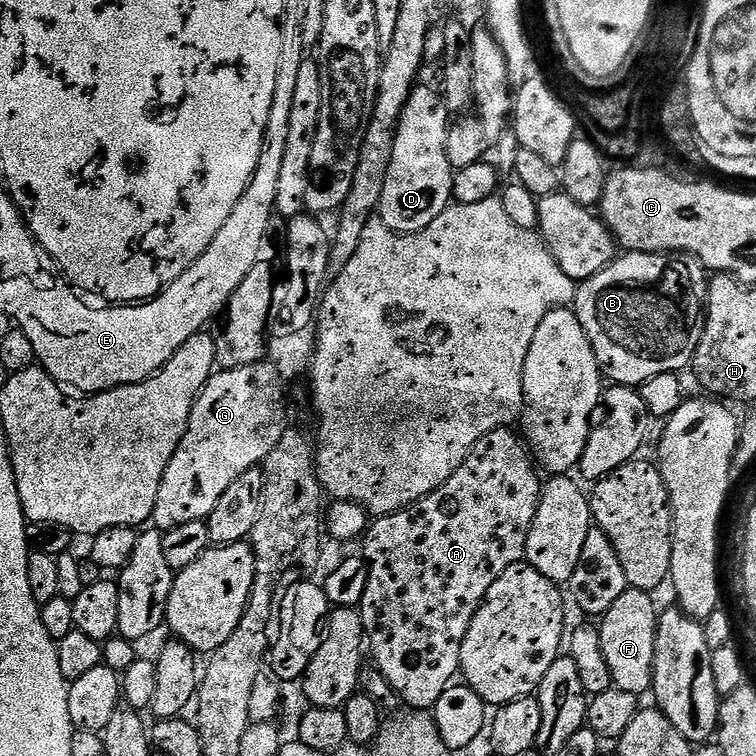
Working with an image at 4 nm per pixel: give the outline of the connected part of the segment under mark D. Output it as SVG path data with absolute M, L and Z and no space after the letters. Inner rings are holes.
M413 87L400 110L392 161L382 186L378 219L395 232L420 232L453 203L454 170L446 150L450 113L443 95L432 88Z

